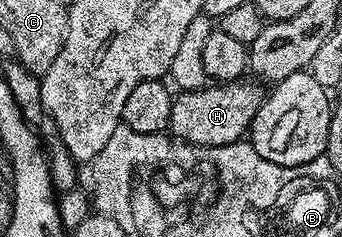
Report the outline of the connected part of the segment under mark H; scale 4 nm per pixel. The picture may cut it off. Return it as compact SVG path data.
M241 79L239 81L225 81L223 83L209 83L203 89L186 89L177 92L172 98L168 129L171 136L189 145L229 145L235 141L245 140L246 134L251 130L252 120L263 103L265 90L255 85L255 80Z

